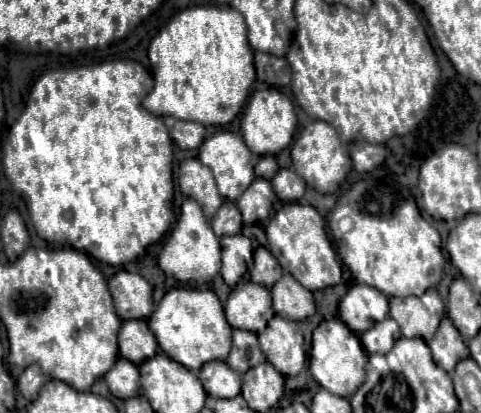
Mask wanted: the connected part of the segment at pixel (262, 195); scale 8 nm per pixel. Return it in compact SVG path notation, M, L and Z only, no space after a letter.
M254 179L252 185L236 201L238 209L244 217L244 225L264 223L270 217L274 197L276 195L274 195L274 189L268 179Z

